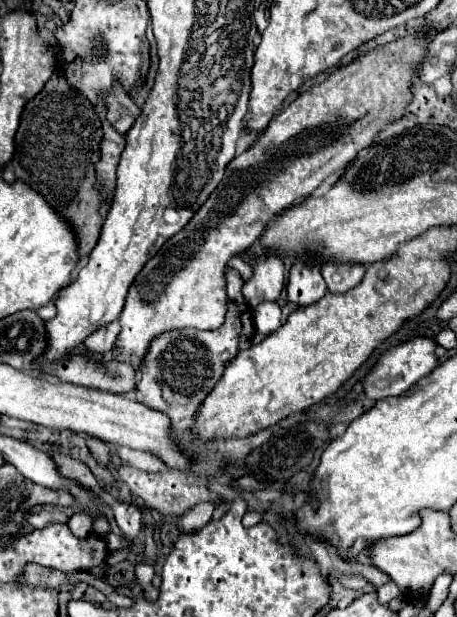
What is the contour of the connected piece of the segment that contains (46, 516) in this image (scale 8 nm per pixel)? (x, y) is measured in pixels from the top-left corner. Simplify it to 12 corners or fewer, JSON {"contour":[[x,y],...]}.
{"contour":[[41,511],[31,515],[29,525],[45,527],[49,521],[67,521],[61,511]]}

